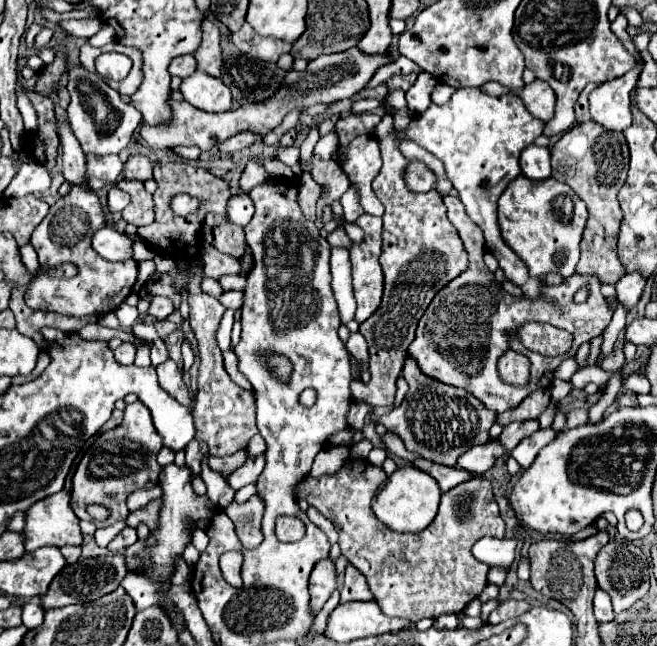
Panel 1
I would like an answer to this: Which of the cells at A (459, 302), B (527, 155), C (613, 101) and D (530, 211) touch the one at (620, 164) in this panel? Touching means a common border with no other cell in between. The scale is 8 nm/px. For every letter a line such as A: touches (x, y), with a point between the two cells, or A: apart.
A: touches (590, 274)
B: touches (550, 163)
C: touches (604, 126)
D: touches (587, 214)

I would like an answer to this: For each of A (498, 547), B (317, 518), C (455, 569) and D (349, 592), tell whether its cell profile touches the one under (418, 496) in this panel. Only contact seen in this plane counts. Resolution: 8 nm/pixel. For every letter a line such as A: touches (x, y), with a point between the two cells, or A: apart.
A: apart
B: apart
C: touches (393, 529)
D: apart

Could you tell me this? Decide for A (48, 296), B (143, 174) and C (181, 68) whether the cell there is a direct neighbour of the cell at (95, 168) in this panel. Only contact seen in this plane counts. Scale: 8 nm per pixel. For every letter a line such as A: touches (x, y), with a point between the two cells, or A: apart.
A: touches (85, 177)
B: touches (122, 169)
C: apart

